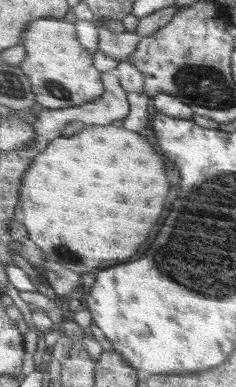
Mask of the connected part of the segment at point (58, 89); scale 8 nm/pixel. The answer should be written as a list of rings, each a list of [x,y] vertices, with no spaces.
[[[53,17],[33,21],[27,28],[22,44],[28,48],[29,56],[20,67],[32,80],[34,91],[38,94],[39,108],[81,106],[106,93],[103,72],[95,66],[94,53],[79,40],[76,23]]]

